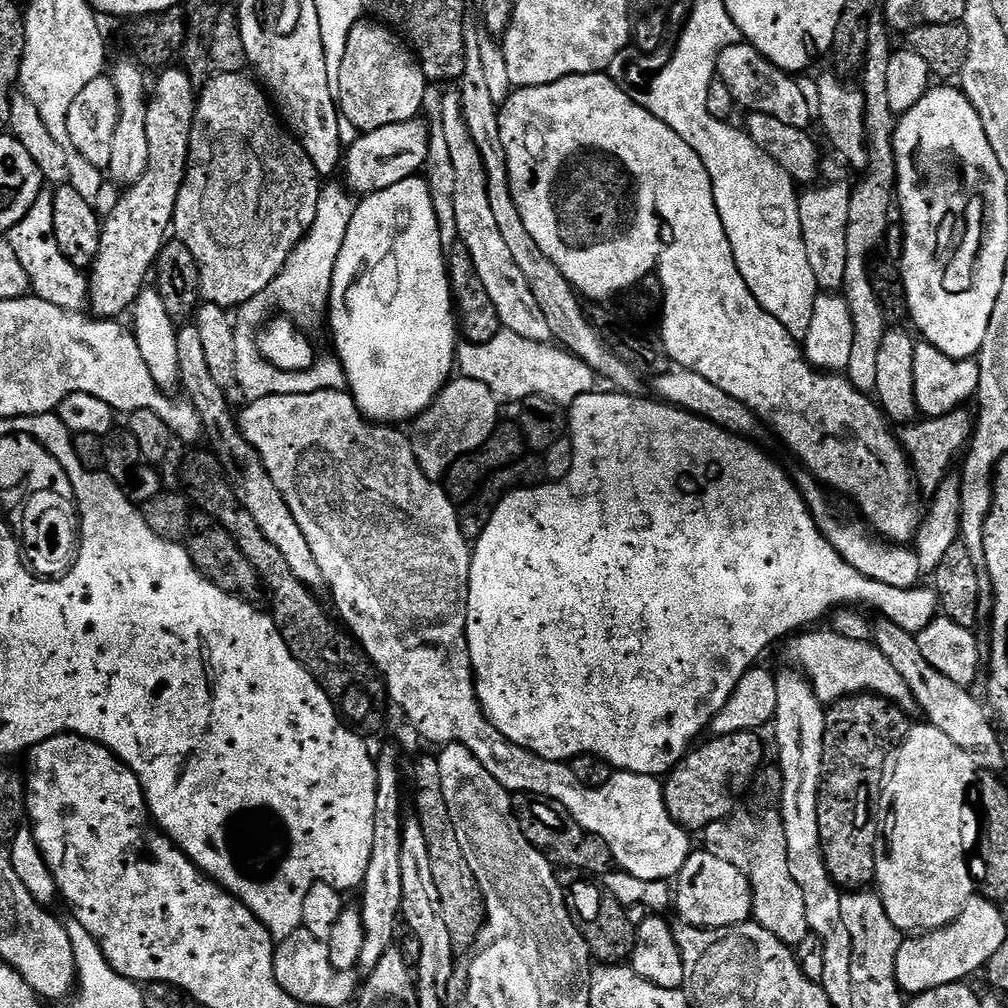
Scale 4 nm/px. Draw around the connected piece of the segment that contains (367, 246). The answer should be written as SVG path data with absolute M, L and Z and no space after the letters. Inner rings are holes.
M419 175L406 178L402 182L394 182L394 186L386 186L386 190L367 193L357 203L354 218L350 218L350 226L346 230L346 242L342 242L342 254L338 254L338 262L334 266L332 279L332 336L336 339L334 355L344 368L348 379L347 391L351 392L360 408L360 415L381 424L399 425L399 420L411 422L420 416L436 400L436 395L443 390L456 368L456 350L458 347L458 316L454 311L452 287L448 281L448 265L446 249L438 234L438 218L434 218L434 202L430 202L430 190L427 180Z

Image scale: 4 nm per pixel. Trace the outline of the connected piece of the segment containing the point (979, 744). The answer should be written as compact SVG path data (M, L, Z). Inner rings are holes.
M879 619L873 625L872 640L876 648L889 659L890 666L893 666L894 670L897 670L898 674L905 679L906 684L910 686L919 711L921 713L924 711L923 719L938 730L942 730L942 734L946 734L946 738L950 738L954 746L972 753L977 769L988 774L1003 773L1004 748L1000 745L999 738L996 737L997 725L989 709L981 701L980 705L971 696L973 693L969 689L958 686L944 674L939 674L934 670L930 662L923 657L915 635L897 626L892 620ZM983 752L988 752L988 756L980 756Z

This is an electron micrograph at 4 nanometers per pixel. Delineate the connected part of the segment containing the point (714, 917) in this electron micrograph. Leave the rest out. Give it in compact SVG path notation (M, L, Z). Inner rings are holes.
M693 850L674 880L675 910L683 923L695 928L729 928L742 924L752 916L752 885L744 877L744 873L738 870L738 866L710 854L707 850Z

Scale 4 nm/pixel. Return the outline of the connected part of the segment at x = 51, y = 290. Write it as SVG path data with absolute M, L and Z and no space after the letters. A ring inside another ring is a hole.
M41 191L34 206L13 226L6 238L10 246L14 246L14 254L18 254L18 262L26 269L31 291L46 302L54 302L54 306L62 306L62 310L84 312L89 307L88 281L89 277L79 268L75 268L58 250L58 242L54 238L54 210L52 209L52 192Z

